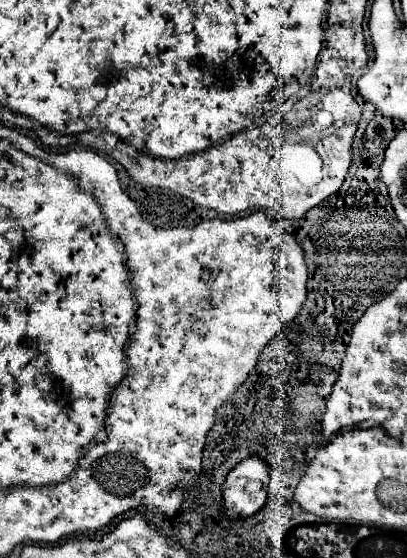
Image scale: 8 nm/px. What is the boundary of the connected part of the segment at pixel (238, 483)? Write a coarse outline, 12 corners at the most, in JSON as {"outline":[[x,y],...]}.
{"outline":[[241,460],[223,484],[231,520],[255,514],[267,500],[271,466]]}

